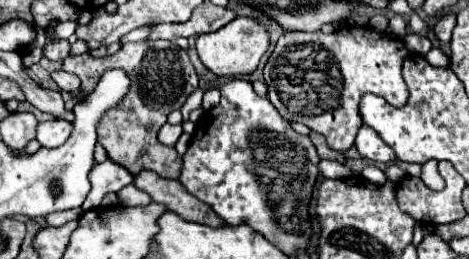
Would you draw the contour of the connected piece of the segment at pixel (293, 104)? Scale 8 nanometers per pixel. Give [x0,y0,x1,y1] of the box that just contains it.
[264,25,408,151]

